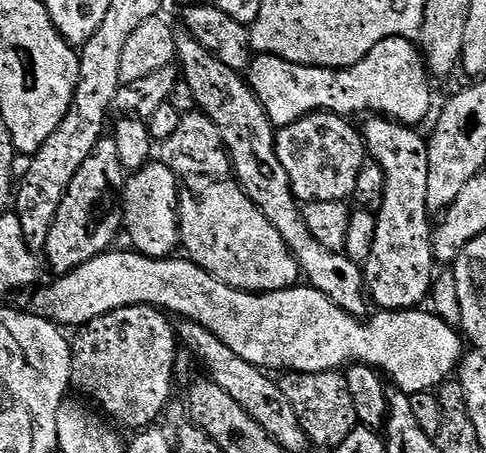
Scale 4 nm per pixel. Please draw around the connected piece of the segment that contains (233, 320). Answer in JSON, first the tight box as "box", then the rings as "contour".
{"box":[40,249,463,397],"contour":[[[110,249],[103,255],[96,255],[79,269],[69,275],[62,275],[57,284],[50,289],[42,301],[40,309],[49,319],[66,328],[80,329],[86,323],[95,321],[112,311],[126,309],[160,309],[165,313],[181,315],[182,320],[198,323],[205,327],[223,343],[230,347],[243,361],[251,365],[268,369],[270,372],[285,370],[285,373],[318,375],[320,371],[337,371],[345,362],[366,363],[369,367],[378,367],[393,378],[392,386],[398,391],[417,397],[420,391],[429,391],[437,387],[449,374],[458,370],[463,358],[461,351],[462,336],[454,328],[446,325],[435,313],[425,309],[406,309],[404,311],[385,311],[378,319],[373,319],[369,327],[364,322],[341,311],[321,292],[309,285],[294,285],[283,291],[250,293],[229,287],[219,279],[213,278],[208,271],[184,258],[152,258],[133,251]]]}

